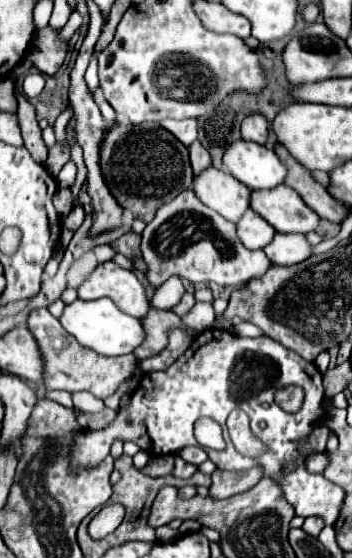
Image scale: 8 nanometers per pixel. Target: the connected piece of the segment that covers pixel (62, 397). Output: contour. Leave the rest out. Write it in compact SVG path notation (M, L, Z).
M47 391L47 395L45 395L47 399L51 399L51 401L55 401L55 403L59 403L59 405L63 405L63 407L73 407L73 401L71 401L71 393L67 393L67 391Z

